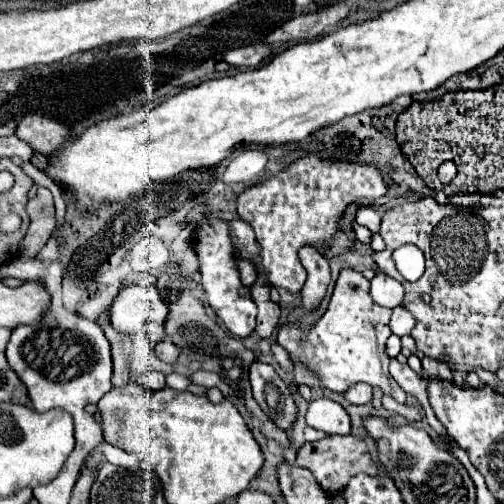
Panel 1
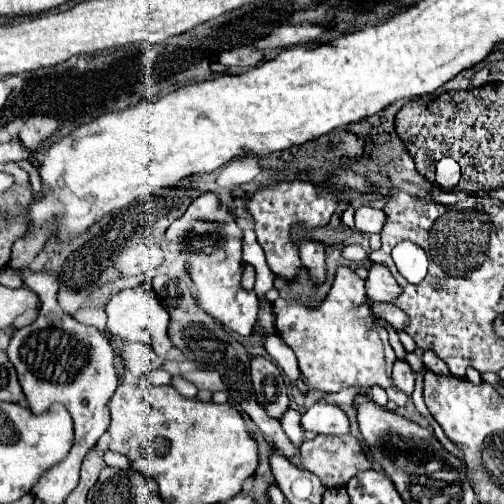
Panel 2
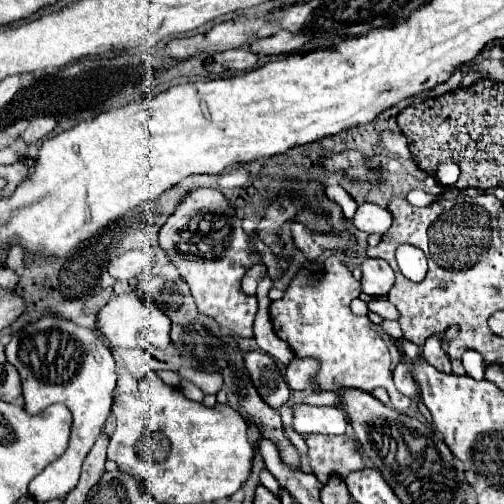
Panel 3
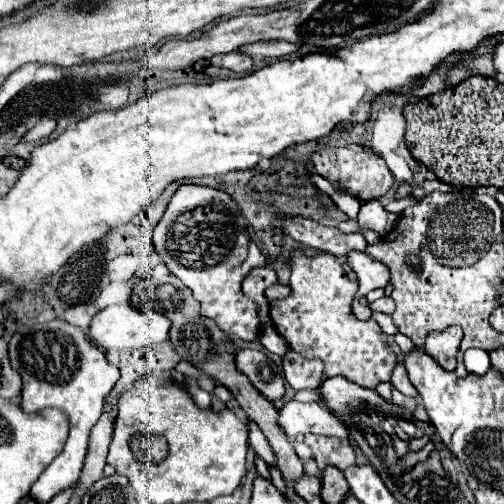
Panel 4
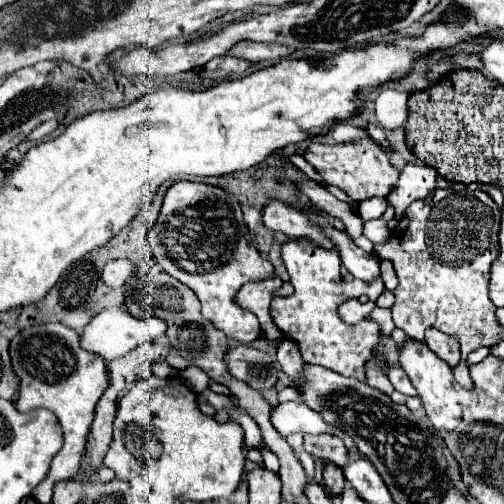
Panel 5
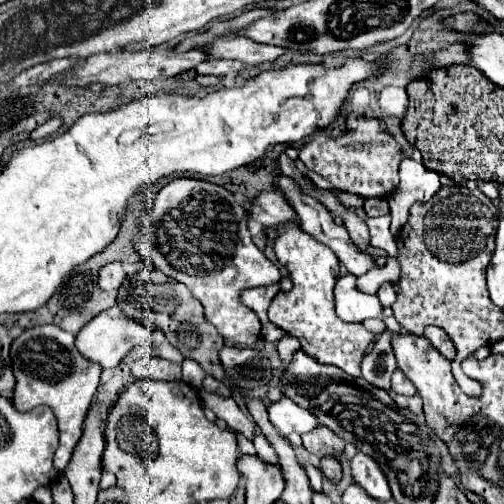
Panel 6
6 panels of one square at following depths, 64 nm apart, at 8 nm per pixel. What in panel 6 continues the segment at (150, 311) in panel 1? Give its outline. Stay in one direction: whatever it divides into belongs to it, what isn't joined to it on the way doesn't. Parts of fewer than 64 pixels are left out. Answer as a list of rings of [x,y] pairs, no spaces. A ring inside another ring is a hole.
[[[100,312],[96,318],[92,318],[92,320],[76,334],[76,348],[78,348],[78,352],[80,352],[86,360],[98,364],[102,370],[104,370],[104,368],[114,368],[114,366],[118,366],[118,362],[120,362],[134,346],[142,344],[142,342],[150,336],[150,332],[152,332],[154,328],[156,328],[154,324],[150,324],[150,330],[148,330],[146,326],[142,326],[142,324],[134,322],[134,320],[128,320],[128,318],[112,318],[112,316],[108,316],[108,312]]]

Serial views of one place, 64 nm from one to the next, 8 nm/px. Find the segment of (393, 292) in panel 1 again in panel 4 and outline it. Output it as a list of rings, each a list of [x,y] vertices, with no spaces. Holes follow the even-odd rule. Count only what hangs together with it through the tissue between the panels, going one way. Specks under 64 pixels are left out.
[[[352,250],[346,254],[346,262],[358,276],[362,296],[366,296],[374,288],[384,288],[390,280],[390,270],[380,260],[368,256],[366,252]]]

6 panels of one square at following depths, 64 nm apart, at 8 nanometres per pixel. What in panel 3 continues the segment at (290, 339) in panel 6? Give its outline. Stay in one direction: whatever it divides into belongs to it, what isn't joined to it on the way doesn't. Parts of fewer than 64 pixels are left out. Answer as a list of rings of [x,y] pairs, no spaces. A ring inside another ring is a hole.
[[[292,358],[290,364],[286,366],[286,382],[292,390],[320,390],[320,386],[314,382],[314,374],[320,368],[318,360],[310,360],[310,358]]]

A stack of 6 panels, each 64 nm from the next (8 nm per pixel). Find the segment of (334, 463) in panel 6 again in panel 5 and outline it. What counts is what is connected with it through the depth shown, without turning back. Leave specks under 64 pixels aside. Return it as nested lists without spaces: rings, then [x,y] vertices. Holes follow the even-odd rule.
[[[326,462],[326,464],[324,464],[324,484],[326,484],[326,488],[328,488],[332,494],[340,494],[342,488],[346,486],[342,468],[336,466],[336,464],[332,464],[332,462]]]

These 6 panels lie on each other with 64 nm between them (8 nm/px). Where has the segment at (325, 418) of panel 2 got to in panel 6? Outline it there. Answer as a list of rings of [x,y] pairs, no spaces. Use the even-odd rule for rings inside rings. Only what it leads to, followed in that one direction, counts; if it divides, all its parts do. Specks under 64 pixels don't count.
[[[288,398],[270,402],[268,416],[270,416],[270,422],[274,424],[274,428],[280,432],[280,436],[288,436],[290,432],[304,434],[318,426],[318,420],[310,412],[304,412],[304,408],[300,408],[296,402],[292,402]]]

